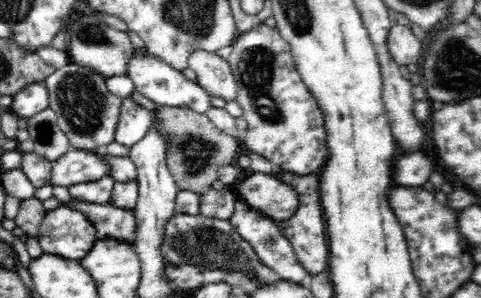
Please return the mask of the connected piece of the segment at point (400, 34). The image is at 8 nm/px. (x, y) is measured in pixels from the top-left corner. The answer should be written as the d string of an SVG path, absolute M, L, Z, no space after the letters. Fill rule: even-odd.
M393 25L387 42L389 56L400 66L421 63L426 45L419 43L409 27Z

